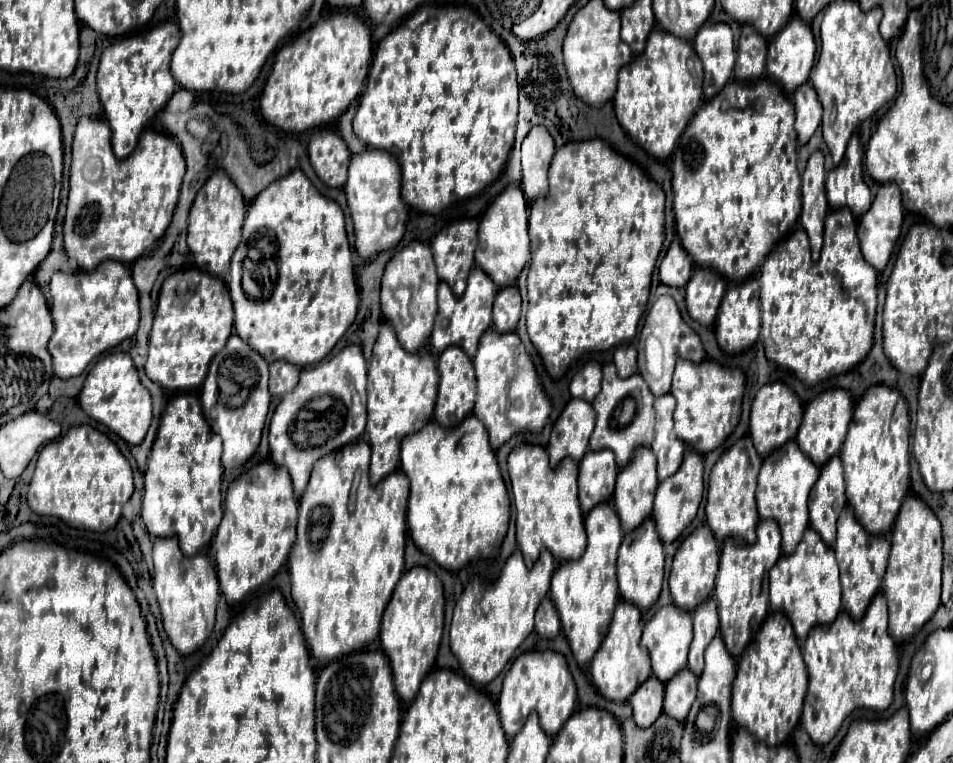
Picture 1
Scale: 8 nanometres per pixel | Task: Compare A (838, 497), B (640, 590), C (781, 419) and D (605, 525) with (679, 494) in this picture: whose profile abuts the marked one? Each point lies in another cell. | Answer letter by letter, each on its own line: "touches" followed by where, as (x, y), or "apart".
A: apart
B: touches (657, 529)
C: apart
D: apart

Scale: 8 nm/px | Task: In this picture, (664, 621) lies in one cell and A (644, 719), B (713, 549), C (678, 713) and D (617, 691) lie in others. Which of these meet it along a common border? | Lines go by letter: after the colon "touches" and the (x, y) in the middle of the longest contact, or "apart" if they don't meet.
A: touches (658, 678)
B: touches (681, 608)
C: touches (675, 674)
D: touches (646, 649)

